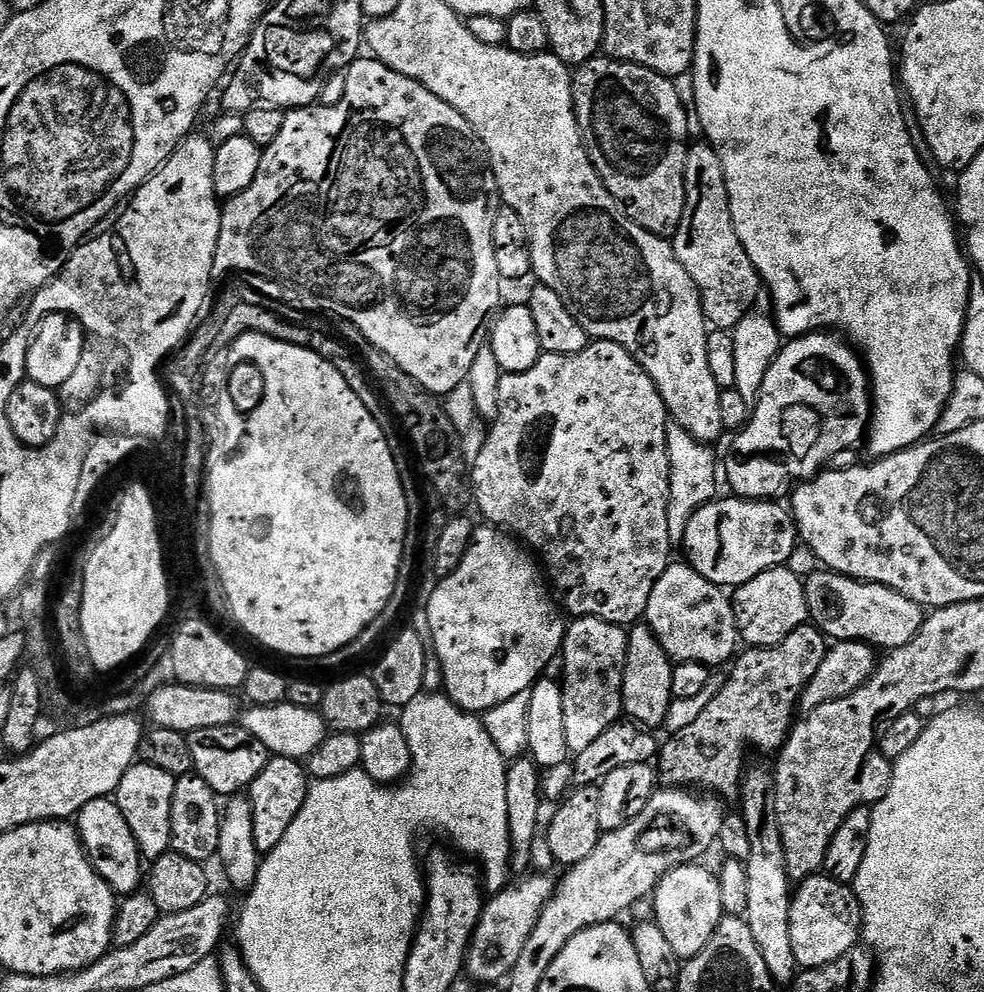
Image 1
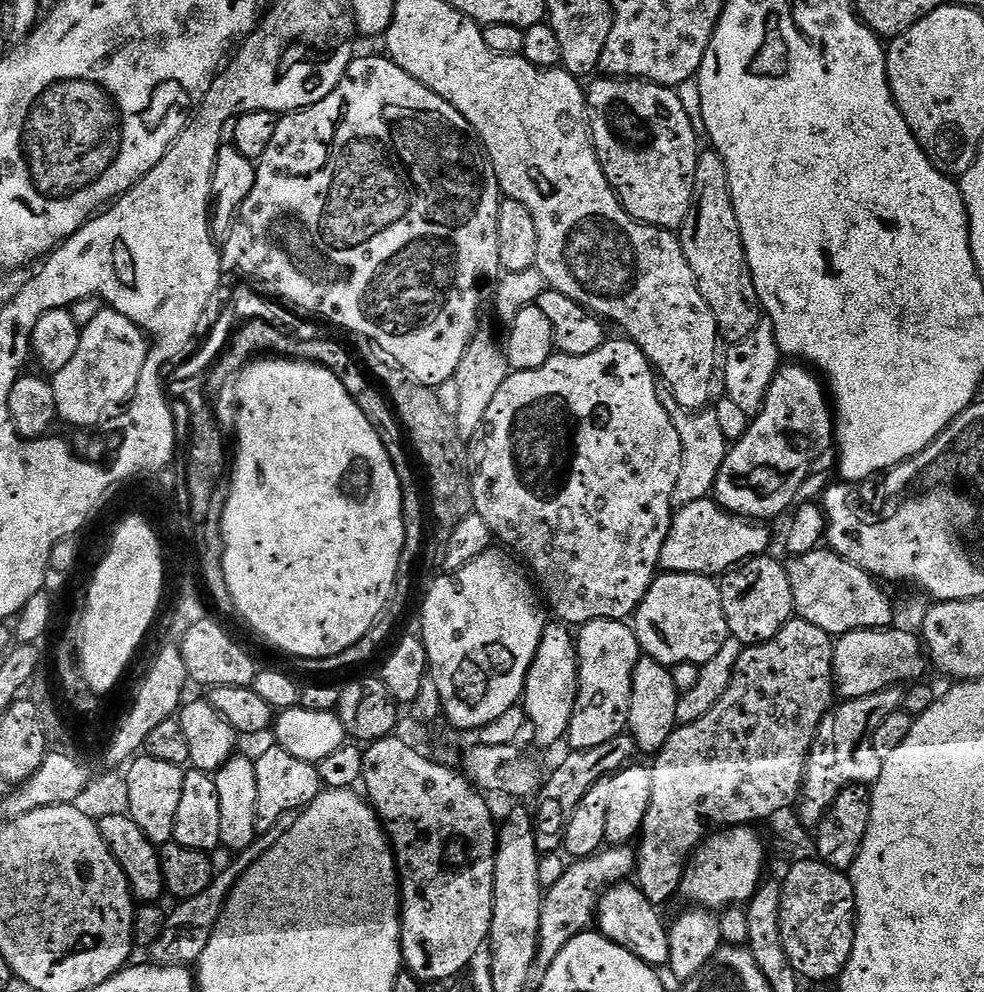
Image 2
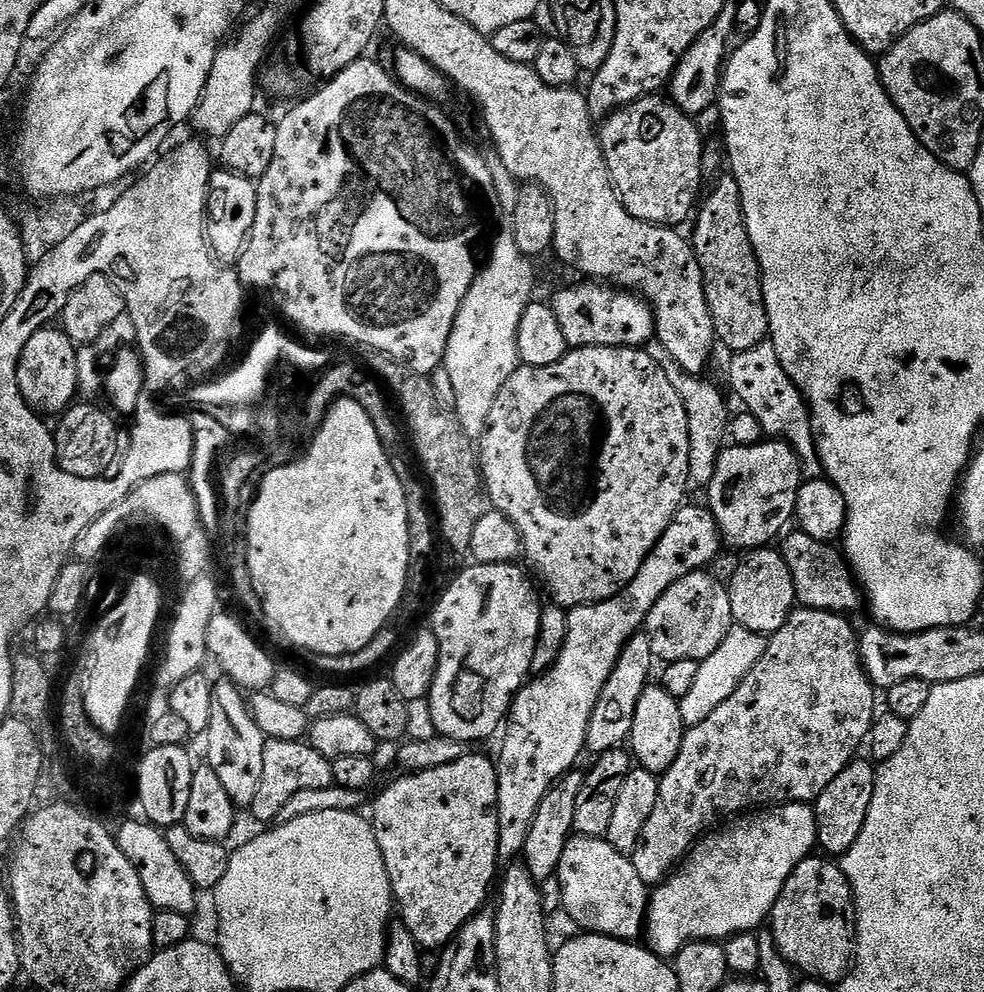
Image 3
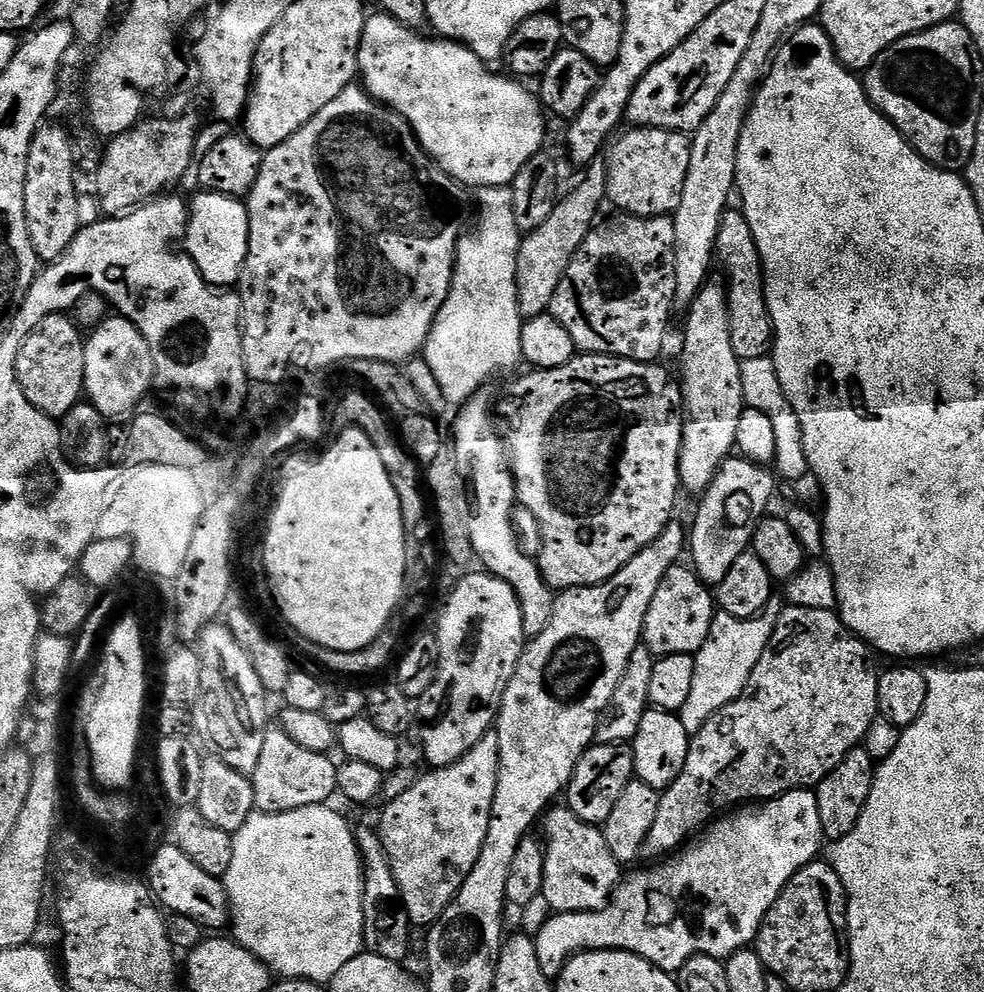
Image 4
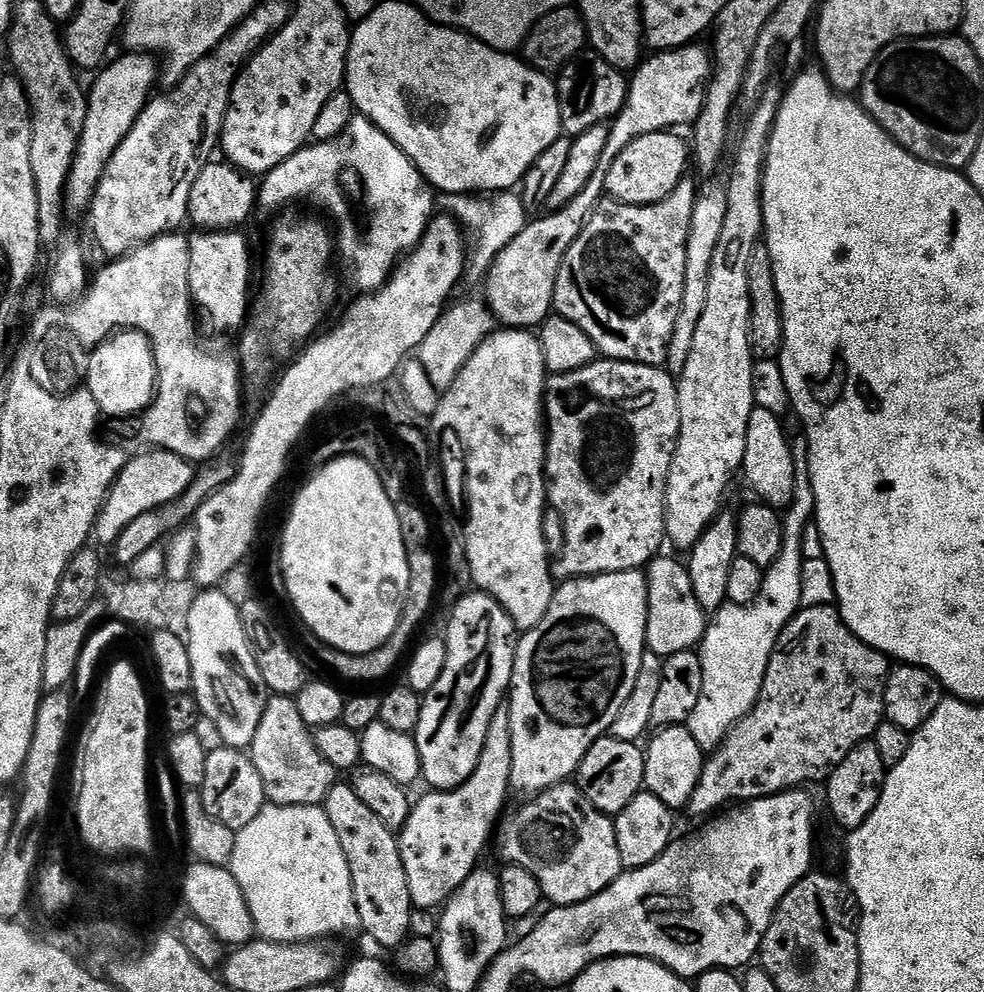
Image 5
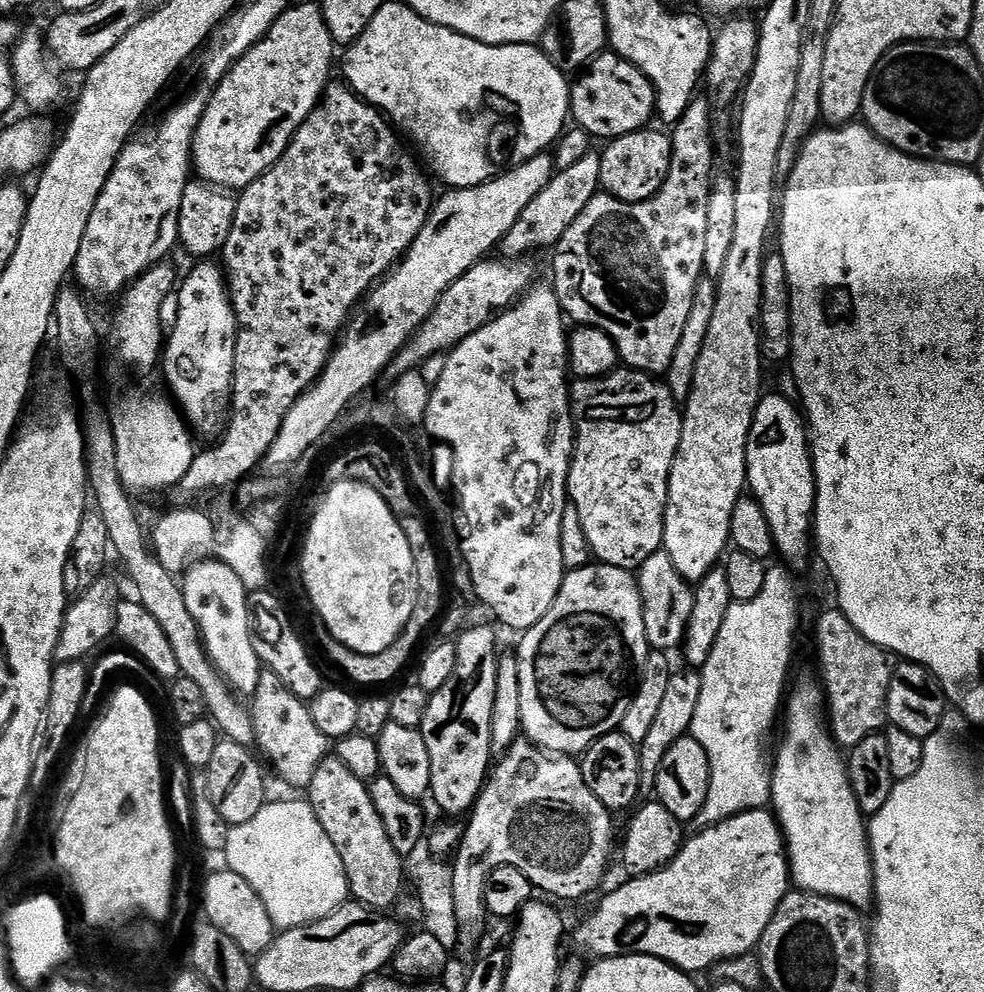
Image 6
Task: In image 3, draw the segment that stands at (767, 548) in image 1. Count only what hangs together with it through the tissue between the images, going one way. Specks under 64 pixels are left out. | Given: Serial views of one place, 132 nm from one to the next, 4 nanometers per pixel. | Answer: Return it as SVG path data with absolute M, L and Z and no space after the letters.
M685 506L680 509L676 521L668 527L666 534L662 534L654 550L650 550L646 562L642 562L642 570L634 574L634 578L619 594L609 600L603 600L601 604L584 604L568 612L566 642L555 663L547 672L529 679L517 692L511 708L508 709L506 727L503 729L504 745L500 748L500 760L498 759L496 764L501 857L519 857L523 853L528 828L542 798L546 798L546 794L556 781L561 780L567 772L577 767L576 759L579 758L580 752L585 751L586 730L590 726L590 716L594 714L594 706L598 706L600 695L626 642L645 627L650 610L654 610L654 602L658 602L658 598L662 598L662 594L666 594L666 590L670 590L674 582L686 578L692 572L707 569L709 567L707 564L719 554L720 548L722 549L720 531L711 511L704 506L701 508Z

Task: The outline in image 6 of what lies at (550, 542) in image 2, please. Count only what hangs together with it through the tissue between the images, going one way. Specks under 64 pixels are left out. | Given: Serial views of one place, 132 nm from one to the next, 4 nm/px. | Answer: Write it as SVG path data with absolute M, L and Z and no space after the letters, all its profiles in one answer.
M613 370L607 376L597 376L594 380L577 379L570 388L570 403L575 416L574 427L576 438L572 454L572 465L568 471L568 499L578 510L578 518L582 520L582 530L586 530L586 542L590 546L593 557L601 564L609 564L615 568L627 568L639 570L642 562L650 558L650 554L661 551L664 543L664 511L668 505L668 479L672 463L678 450L678 442L682 438L681 405L672 397L672 391L668 389L663 379L646 372L635 370Z

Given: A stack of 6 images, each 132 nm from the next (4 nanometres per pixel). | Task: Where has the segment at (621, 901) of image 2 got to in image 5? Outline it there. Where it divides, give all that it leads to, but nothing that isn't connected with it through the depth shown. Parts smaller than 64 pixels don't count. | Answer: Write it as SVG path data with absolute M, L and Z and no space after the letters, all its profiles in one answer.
M575 783L556 784L529 800L512 820L505 819L499 825L500 852L508 864L530 870L538 878L545 901L552 900L548 902L556 906L581 904L620 877L622 865L613 817L599 812Z

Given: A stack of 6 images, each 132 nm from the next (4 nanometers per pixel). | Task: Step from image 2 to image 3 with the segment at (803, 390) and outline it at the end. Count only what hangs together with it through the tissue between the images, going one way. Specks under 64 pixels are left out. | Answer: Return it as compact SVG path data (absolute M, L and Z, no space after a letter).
M765 438L759 444L725 447L716 463L714 478L706 489L706 504L716 520L721 541L727 547L729 544L743 550L769 547L772 539L793 523L801 483L799 458L783 438Z

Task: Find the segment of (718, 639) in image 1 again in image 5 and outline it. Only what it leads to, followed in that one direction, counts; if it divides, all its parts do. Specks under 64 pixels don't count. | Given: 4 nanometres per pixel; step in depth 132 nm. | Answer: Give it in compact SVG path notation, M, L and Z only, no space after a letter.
M665 554L657 555L651 564L647 565L648 577L648 621L646 622L646 648L655 656L667 658L679 652L693 651L704 638L704 630L708 626L709 617L704 607L694 594L694 582L690 582L690 574L683 563L671 560Z

